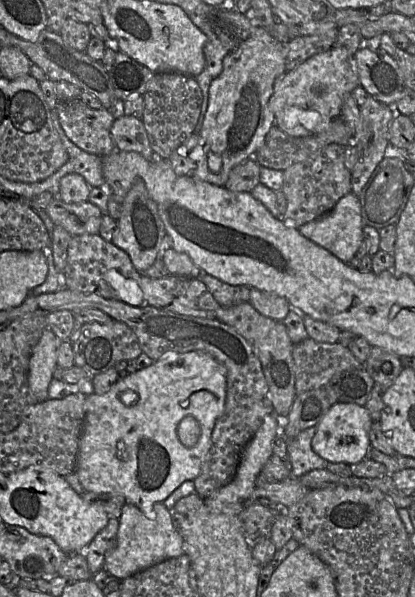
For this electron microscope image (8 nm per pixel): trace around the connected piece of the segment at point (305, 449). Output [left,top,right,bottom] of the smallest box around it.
[286,425,329,478]

